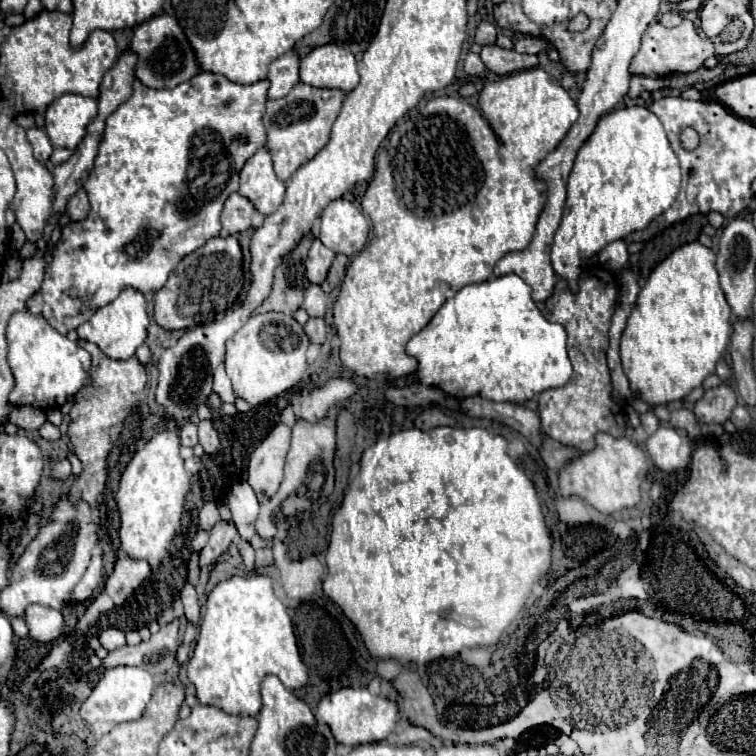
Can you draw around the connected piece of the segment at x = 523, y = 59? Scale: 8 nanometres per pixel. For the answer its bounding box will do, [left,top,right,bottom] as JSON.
[481,44,537,76]

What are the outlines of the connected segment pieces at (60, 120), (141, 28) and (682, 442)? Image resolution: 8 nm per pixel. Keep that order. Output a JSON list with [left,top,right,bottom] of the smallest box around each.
[[45,94,97,148],[131,14,199,88],[647,426,691,472]]

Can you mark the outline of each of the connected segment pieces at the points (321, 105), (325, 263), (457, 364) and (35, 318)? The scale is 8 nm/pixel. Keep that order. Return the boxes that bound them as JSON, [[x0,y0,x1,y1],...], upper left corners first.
[[263,82,345,180],[305,240,335,284],[407,274,571,404],[7,308,91,410]]

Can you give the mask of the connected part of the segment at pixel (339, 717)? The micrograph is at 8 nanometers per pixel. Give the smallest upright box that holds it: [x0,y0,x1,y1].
[315,688,397,746]

